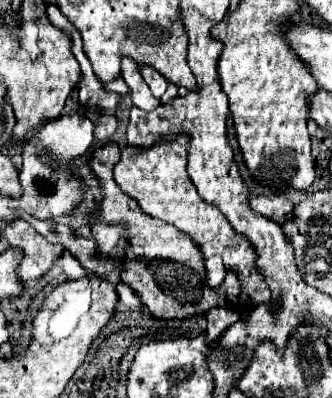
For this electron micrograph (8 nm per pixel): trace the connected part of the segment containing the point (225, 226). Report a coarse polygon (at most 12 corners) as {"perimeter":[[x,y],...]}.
{"perimeter":[[188,135],[122,149],[118,187],[222,255],[240,309],[270,301],[254,251],[186,171]]}

